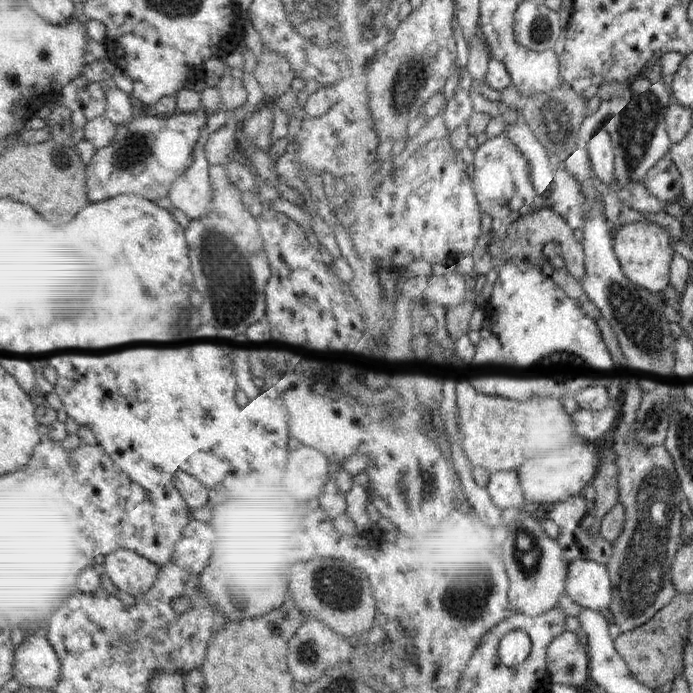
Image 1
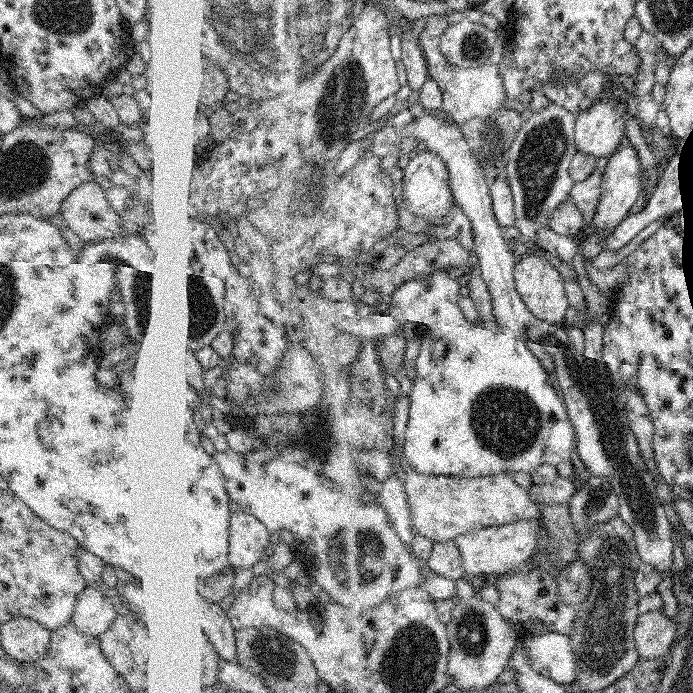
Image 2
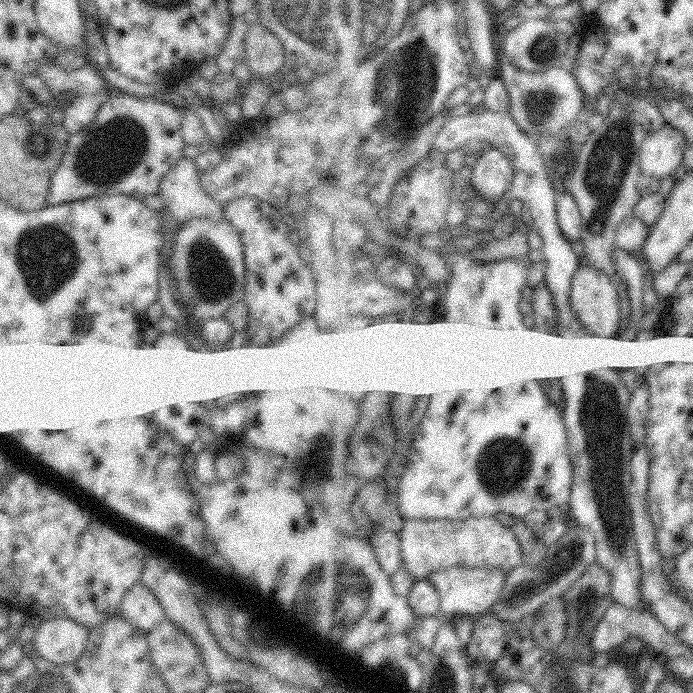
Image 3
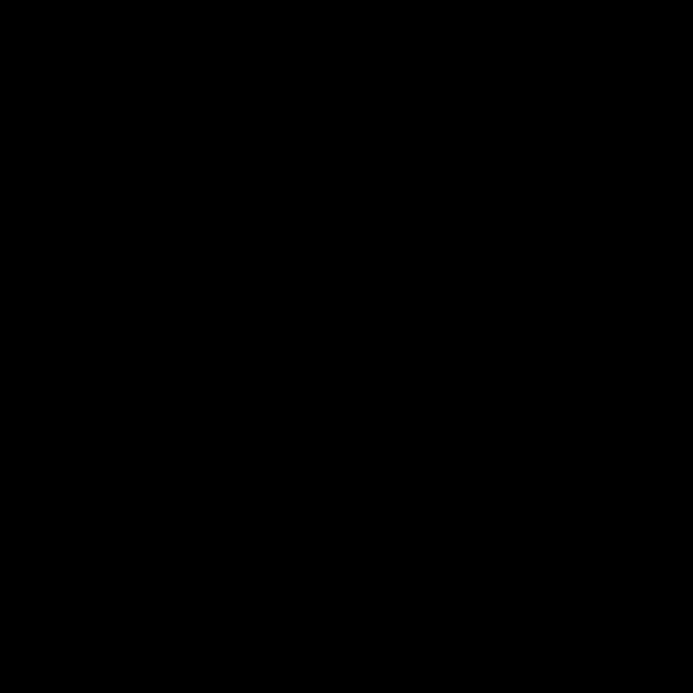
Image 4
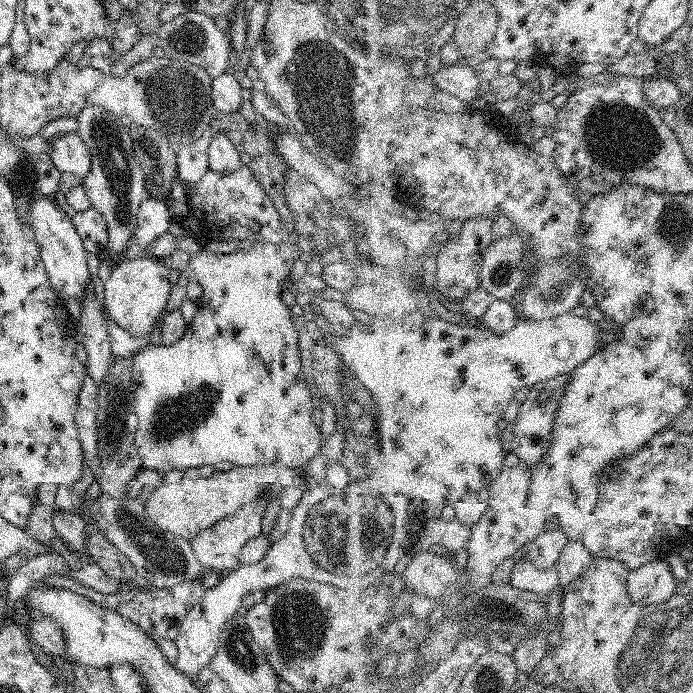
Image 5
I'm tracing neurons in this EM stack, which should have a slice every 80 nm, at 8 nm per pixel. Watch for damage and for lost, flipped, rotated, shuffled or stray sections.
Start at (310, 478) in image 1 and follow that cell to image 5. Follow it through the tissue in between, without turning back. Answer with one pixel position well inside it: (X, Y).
(507, 498)

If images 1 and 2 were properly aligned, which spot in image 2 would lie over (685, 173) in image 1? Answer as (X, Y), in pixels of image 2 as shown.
(580, 212)

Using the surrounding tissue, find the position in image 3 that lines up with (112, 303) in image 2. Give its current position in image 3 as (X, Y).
(163, 273)

